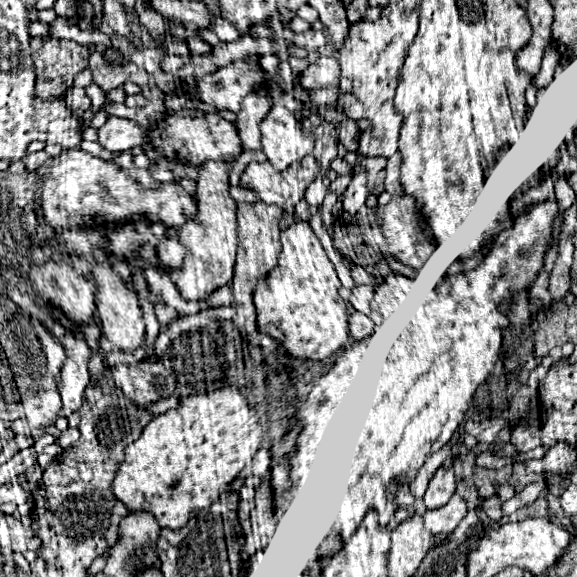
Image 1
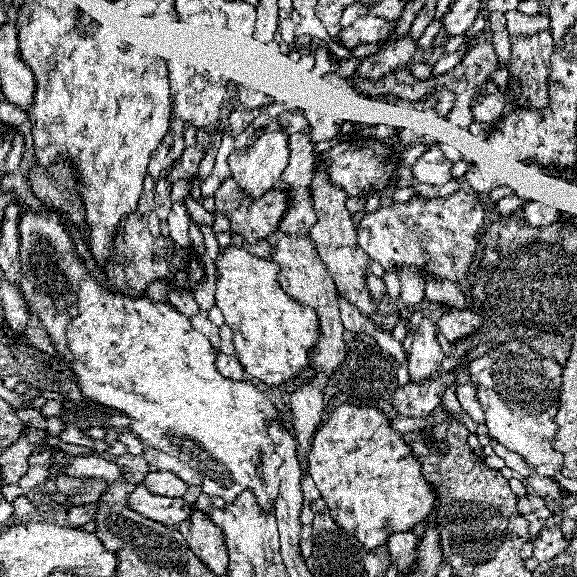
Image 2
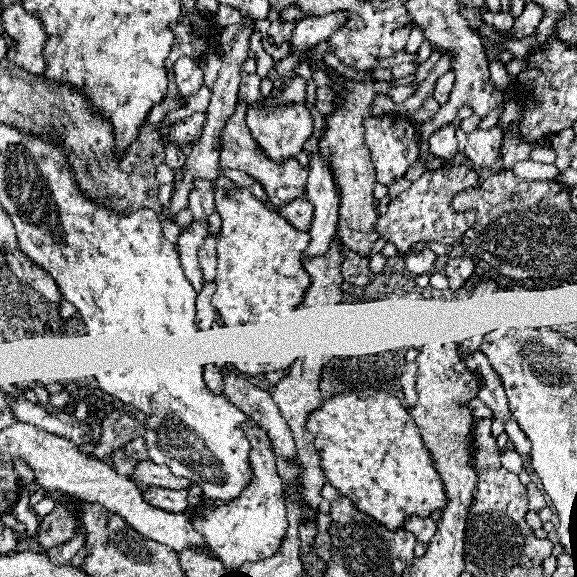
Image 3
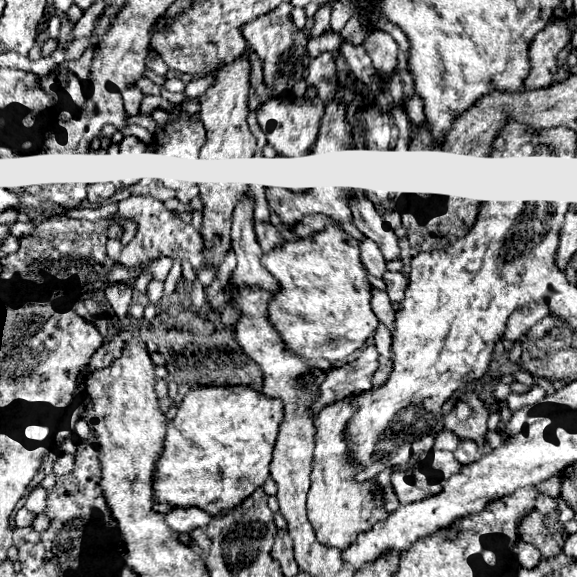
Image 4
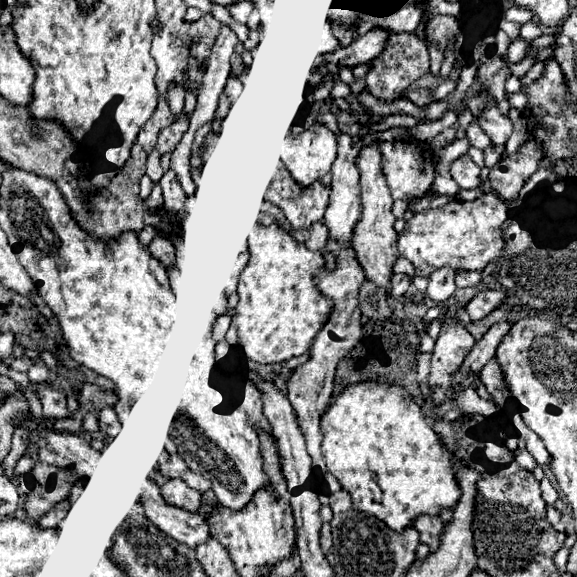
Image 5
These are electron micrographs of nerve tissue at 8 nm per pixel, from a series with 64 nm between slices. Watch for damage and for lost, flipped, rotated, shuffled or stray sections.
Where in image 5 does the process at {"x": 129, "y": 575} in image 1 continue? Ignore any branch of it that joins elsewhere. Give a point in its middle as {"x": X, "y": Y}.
{"x": 430, "y": 526}

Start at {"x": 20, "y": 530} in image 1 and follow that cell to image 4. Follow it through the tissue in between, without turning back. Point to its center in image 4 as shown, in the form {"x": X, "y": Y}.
{"x": 3, "y": 575}

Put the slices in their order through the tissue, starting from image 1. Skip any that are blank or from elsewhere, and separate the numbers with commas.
1, 2, 5, 3, 4

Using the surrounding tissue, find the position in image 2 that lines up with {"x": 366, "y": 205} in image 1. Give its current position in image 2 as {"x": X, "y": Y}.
{"x": 168, "y": 231}

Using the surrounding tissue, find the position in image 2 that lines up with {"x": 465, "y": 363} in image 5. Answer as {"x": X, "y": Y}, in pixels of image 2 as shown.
{"x": 437, "y": 381}

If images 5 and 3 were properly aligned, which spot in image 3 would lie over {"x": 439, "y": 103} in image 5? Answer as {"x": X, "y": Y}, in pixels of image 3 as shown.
{"x": 419, "y": 75}

